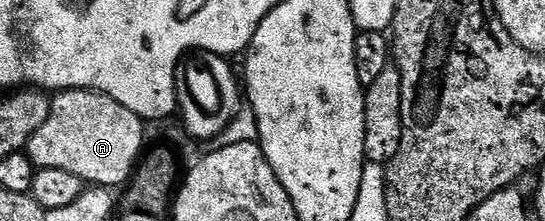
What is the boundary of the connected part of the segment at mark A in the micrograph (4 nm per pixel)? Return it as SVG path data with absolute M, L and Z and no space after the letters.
M60 90L51 98L49 120L33 132L25 152L36 168L62 168L64 172L73 172L73 176L81 176L81 180L92 187L116 188L130 179L144 153L143 126L144 119L129 112L125 104L117 104L117 100L98 94L96 90Z

